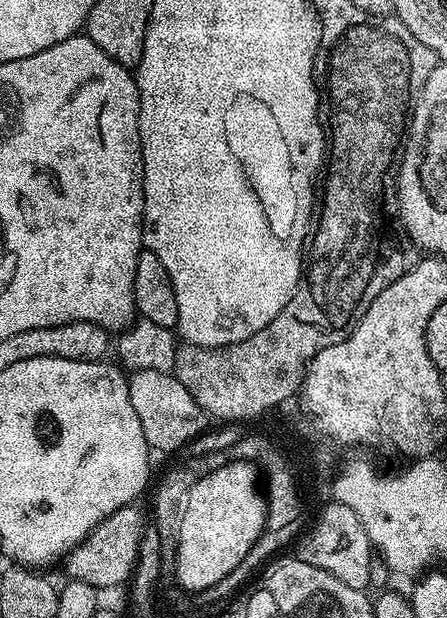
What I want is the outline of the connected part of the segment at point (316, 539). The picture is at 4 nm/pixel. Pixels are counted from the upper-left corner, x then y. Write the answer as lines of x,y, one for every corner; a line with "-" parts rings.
333,501
327,505
309,528
308,535
295,543
295,557
306,560
306,564
314,564
314,568
322,568
322,572
330,572
330,576
342,580
342,584
350,584
350,588
367,591
374,563
374,547
366,536
366,528
362,528
362,520
354,516
354,508
346,508
346,504

